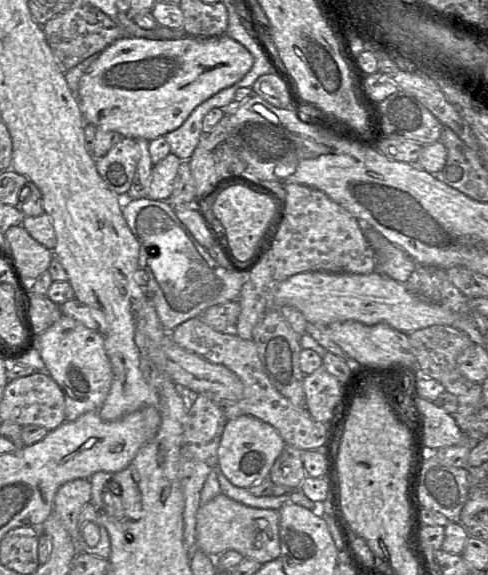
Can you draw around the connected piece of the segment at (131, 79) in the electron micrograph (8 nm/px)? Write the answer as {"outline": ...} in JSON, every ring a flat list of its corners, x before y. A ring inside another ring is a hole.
{"outline":[[226,34,169,40,123,37,88,67,80,79,77,99,86,123,151,141,179,128,197,106,240,81,253,62,251,53]]}

